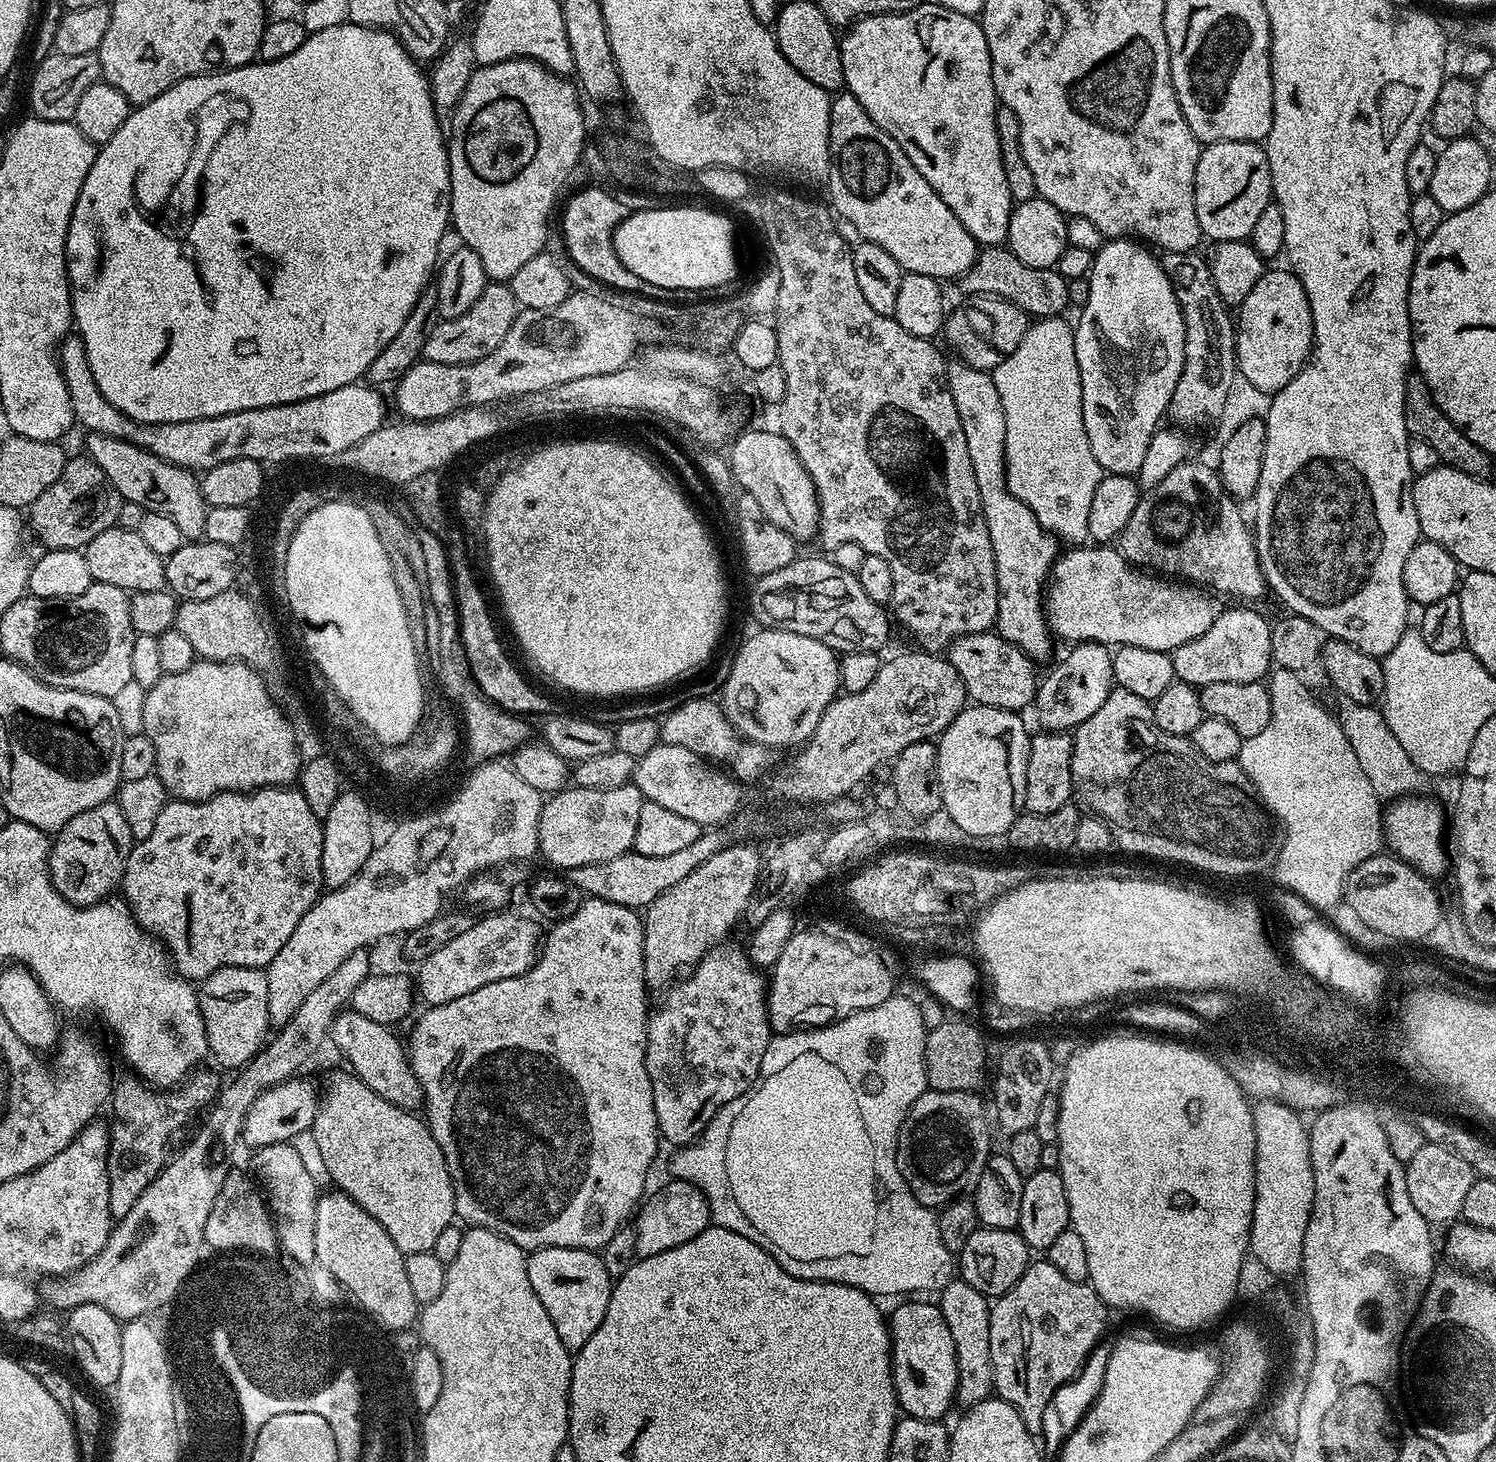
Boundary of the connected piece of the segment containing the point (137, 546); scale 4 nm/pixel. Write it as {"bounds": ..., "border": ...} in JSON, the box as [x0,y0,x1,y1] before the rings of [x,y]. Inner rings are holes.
{"bounds":[82,526,168,594],"border":[[[117,526],[102,530],[102,534],[90,538],[90,542],[82,551],[90,569],[90,578],[95,583],[118,586],[129,594],[162,591],[166,588],[168,569],[165,557],[154,554],[154,550],[146,546],[145,540],[135,527]]]}

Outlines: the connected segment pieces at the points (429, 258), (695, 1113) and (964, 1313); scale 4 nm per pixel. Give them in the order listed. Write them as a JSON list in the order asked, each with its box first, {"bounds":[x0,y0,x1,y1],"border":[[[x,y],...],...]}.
[{"bounds":[66,22,452,424],"border":[[[345,22],[338,26],[330,26],[330,30],[318,30],[309,34],[302,42],[302,46],[298,46],[298,50],[290,54],[290,58],[253,62],[244,64],[241,68],[225,68],[211,74],[191,76],[170,86],[170,90],[158,94],[158,98],[133,107],[129,111],[126,122],[122,122],[121,128],[118,129],[118,134],[114,134],[114,138],[110,138],[110,142],[106,142],[97,151],[94,166],[90,166],[90,174],[86,174],[86,182],[82,182],[82,194],[78,194],[78,202],[74,206],[74,214],[70,218],[66,238],[68,284],[72,288],[74,328],[84,344],[86,362],[90,362],[90,372],[94,374],[94,382],[98,382],[98,390],[112,406],[122,410],[122,414],[126,414],[137,424],[190,422],[314,398],[330,390],[338,390],[347,384],[355,384],[367,373],[370,362],[374,362],[374,358],[378,358],[378,354],[386,350],[390,338],[394,338],[394,334],[402,330],[402,322],[406,322],[406,314],[414,310],[418,298],[429,287],[434,269],[442,256],[440,243],[444,240],[444,231],[449,231],[452,218],[450,162],[446,132],[445,129],[440,129],[440,120],[436,117],[438,109],[436,103],[432,101],[429,77],[425,69],[423,72],[420,68],[423,67],[412,59],[412,55],[400,45],[399,38],[390,30],[367,28]]]},{"bounds":[646,942,774,1146],"border":[[[728,942],[721,943],[702,957],[701,960],[685,975],[677,979],[663,993],[664,1001],[660,1005],[655,1005],[654,1011],[648,1017],[648,1033],[646,1034],[646,1074],[650,1074],[650,1086],[654,1090],[654,1114],[660,1127],[660,1135],[665,1141],[668,1140],[672,1146],[683,1146],[692,1144],[700,1138],[700,1135],[706,1130],[706,1126],[734,1098],[738,1098],[746,1090],[750,1090],[752,1083],[758,1078],[762,1058],[768,1049],[768,1043],[774,1039],[774,1033],[770,1022],[768,1021],[768,990],[765,977],[760,977],[761,973],[757,971],[751,960],[748,958],[747,951],[743,947],[731,948]]]},{"bounds":[938,1278,994,1410],"border":[[[954,1278],[940,1289],[938,1307],[942,1318],[946,1318],[946,1326],[950,1326],[950,1338],[954,1338],[954,1354],[958,1362],[955,1403],[967,1410],[978,1402],[989,1399],[994,1392],[990,1362],[990,1300],[962,1278]]]}]

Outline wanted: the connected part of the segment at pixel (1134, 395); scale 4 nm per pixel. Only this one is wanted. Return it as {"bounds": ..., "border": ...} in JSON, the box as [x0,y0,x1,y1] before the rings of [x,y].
{"bounds":[1074,238,1185,477],"border":[[[1112,238],[1101,244],[1092,257],[1092,268],[1089,270],[1088,297],[1079,309],[1080,321],[1074,324],[1074,358],[1078,358],[1078,370],[1082,378],[1082,422],[1086,426],[1086,438],[1090,438],[1090,450],[1094,450],[1094,458],[1098,458],[1098,466],[1110,476],[1135,477],[1139,473],[1146,449],[1150,446],[1150,438],[1161,427],[1166,413],[1169,411],[1174,394],[1174,386],[1178,386],[1178,378],[1182,376],[1184,365],[1185,326],[1182,310],[1178,306],[1178,298],[1166,270],[1160,265],[1160,256],[1151,247],[1132,238]]]}

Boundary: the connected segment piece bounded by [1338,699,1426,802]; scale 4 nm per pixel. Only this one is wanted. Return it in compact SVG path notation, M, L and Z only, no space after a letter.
M1341 699L1339 703L1340 724L1345 730L1346 738L1350 740L1350 746L1353 747L1367 781L1381 801L1391 802L1401 796L1423 793L1426 783L1424 771L1412 761L1410 754L1406 754L1406 749L1398 742L1398 738L1394 738L1390 726L1386 726L1383 711L1379 707L1359 704L1353 700Z

